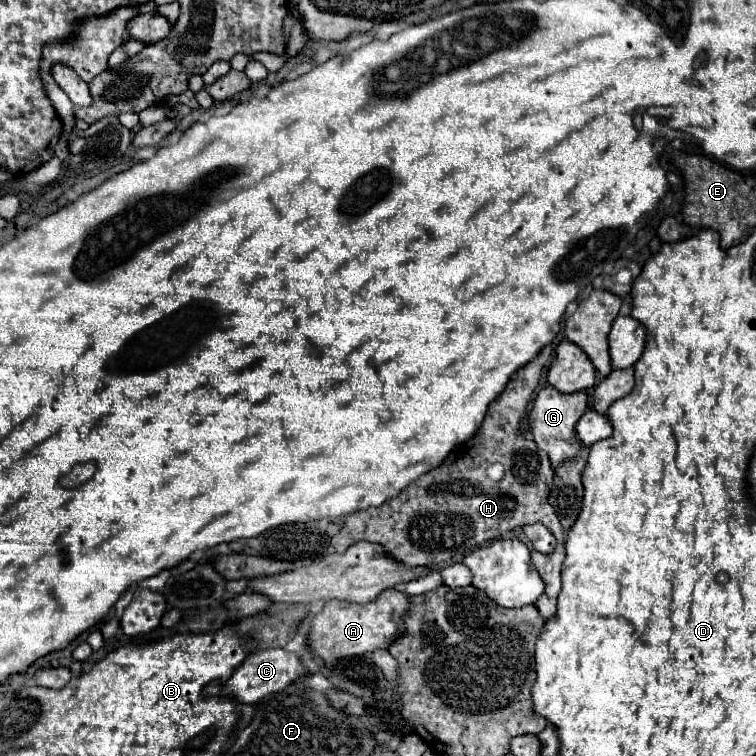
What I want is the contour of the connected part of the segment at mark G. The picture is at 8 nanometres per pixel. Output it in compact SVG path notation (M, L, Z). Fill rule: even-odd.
M546 385L538 391L536 399L534 399L534 407L528 415L528 431L532 433L536 445L548 453L550 463L556 467L560 461L564 459L572 459L572 457L584 457L588 455L588 449L582 447L576 439L576 421L582 417L582 413L588 409L588 401L586 401L586 393L560 393L556 391L552 385Z

